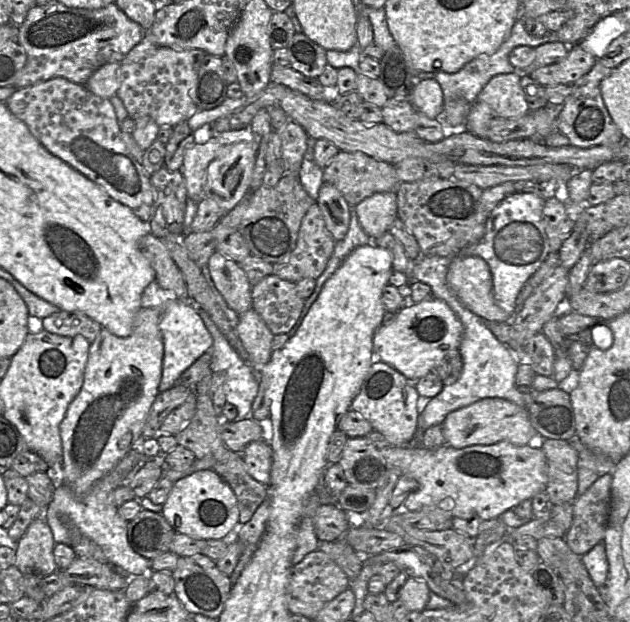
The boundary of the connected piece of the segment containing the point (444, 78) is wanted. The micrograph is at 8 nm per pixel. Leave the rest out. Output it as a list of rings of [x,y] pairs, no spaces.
[[[519,17],[515,22],[508,39],[494,54],[482,54],[468,62],[456,73],[438,72],[435,73],[435,77],[431,79],[436,80],[441,86],[444,95],[444,104],[456,98],[464,98],[472,105],[477,101],[479,93],[492,77],[498,74],[519,72],[509,61],[509,55],[513,49],[518,46],[530,46],[536,48],[542,44],[554,41],[558,41],[554,33],[548,33],[543,37],[537,37],[529,34],[526,30],[525,23],[522,21],[521,17]]]

